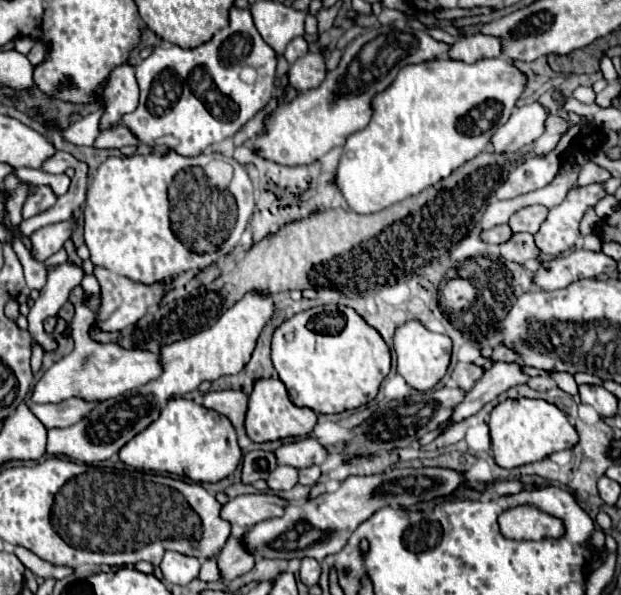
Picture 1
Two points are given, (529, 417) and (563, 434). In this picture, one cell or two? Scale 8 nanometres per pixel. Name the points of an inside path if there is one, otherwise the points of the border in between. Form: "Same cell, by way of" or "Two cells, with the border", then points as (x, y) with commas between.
Same cell, by way of (549, 423)

